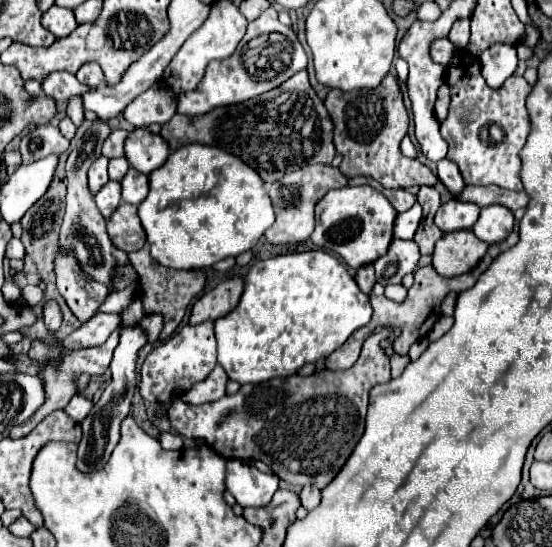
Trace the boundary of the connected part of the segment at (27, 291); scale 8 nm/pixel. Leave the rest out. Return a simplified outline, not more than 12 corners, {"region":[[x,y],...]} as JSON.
{"region":[[39,285],[23,287],[21,297],[33,307],[43,301]]}

